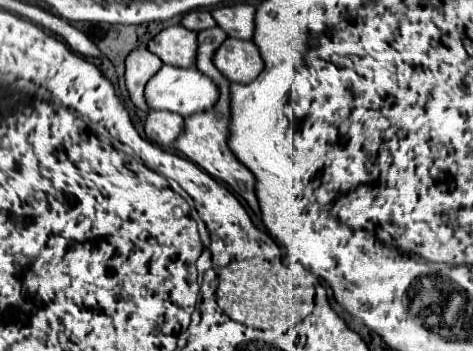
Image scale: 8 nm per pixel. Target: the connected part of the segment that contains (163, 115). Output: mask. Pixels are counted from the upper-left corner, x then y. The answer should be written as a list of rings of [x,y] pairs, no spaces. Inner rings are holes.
[[[148,111],[148,117],[144,119],[144,133],[146,133],[148,141],[168,147],[180,135],[182,125],[184,125],[184,119],[176,113]]]

